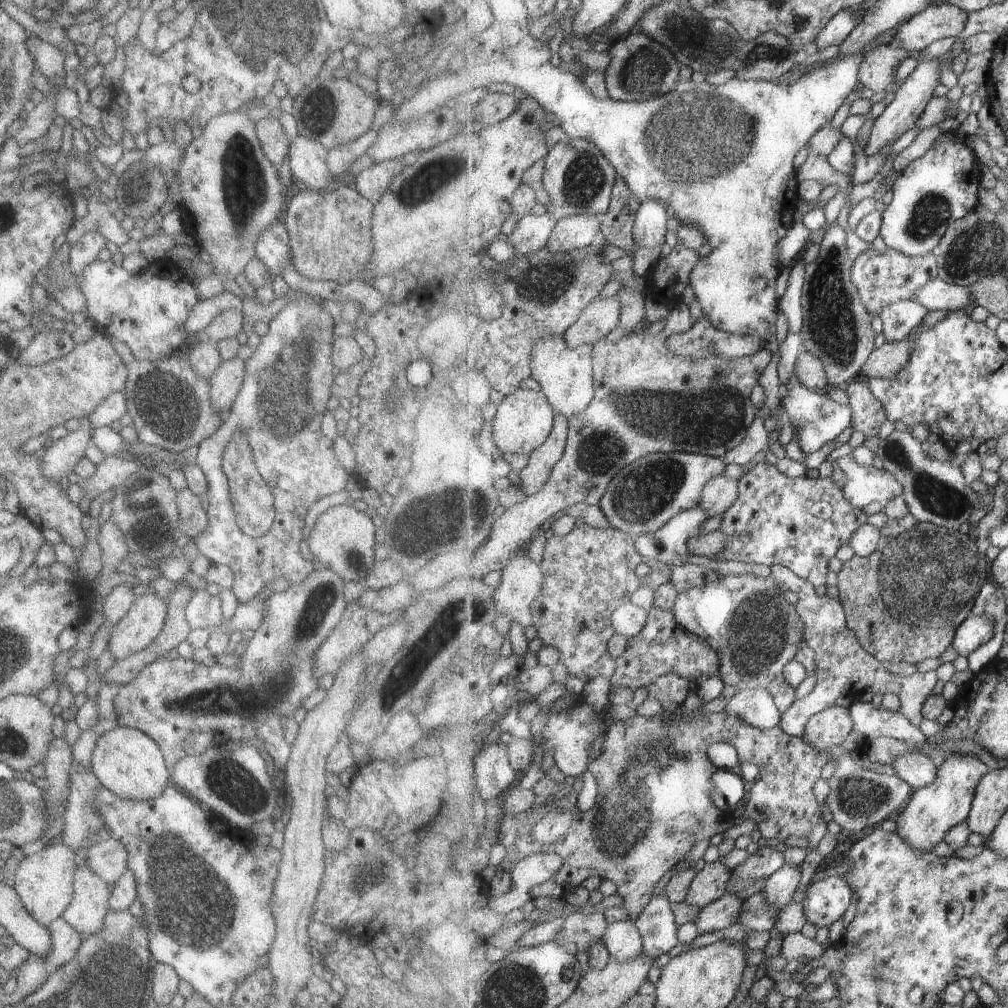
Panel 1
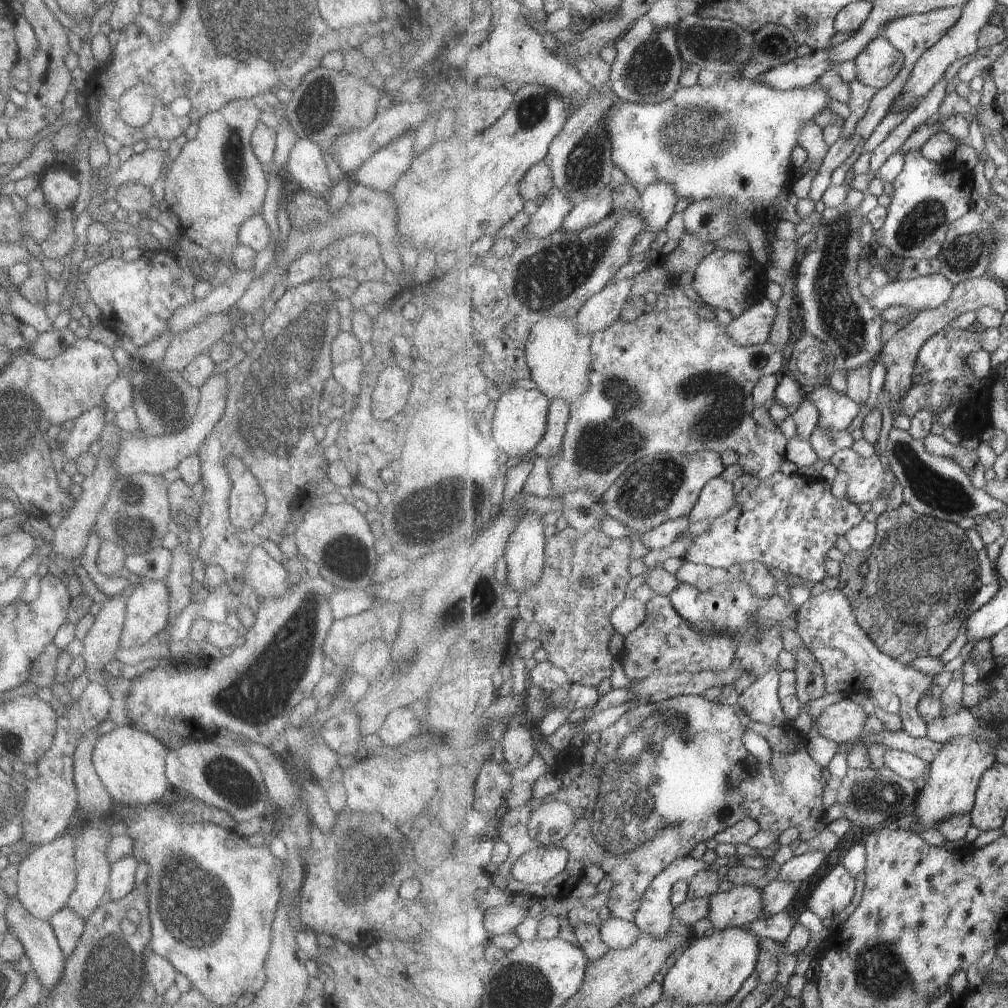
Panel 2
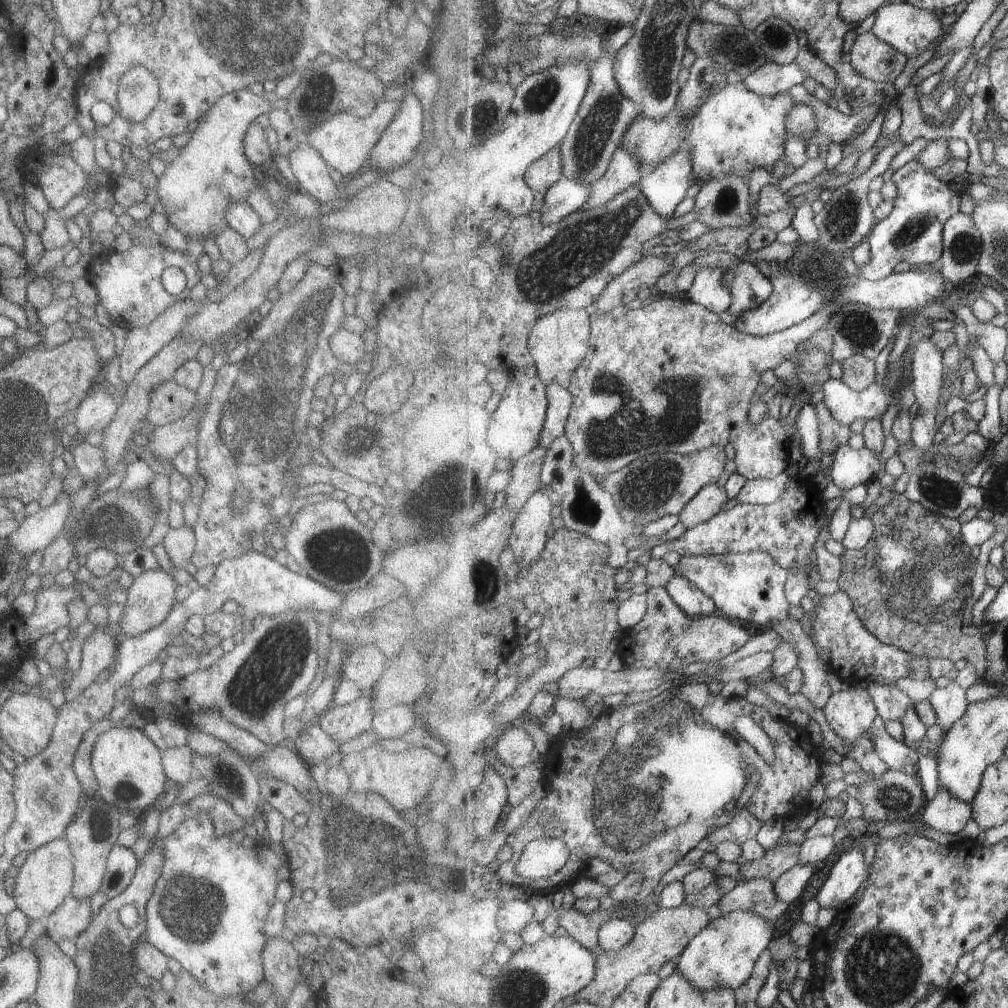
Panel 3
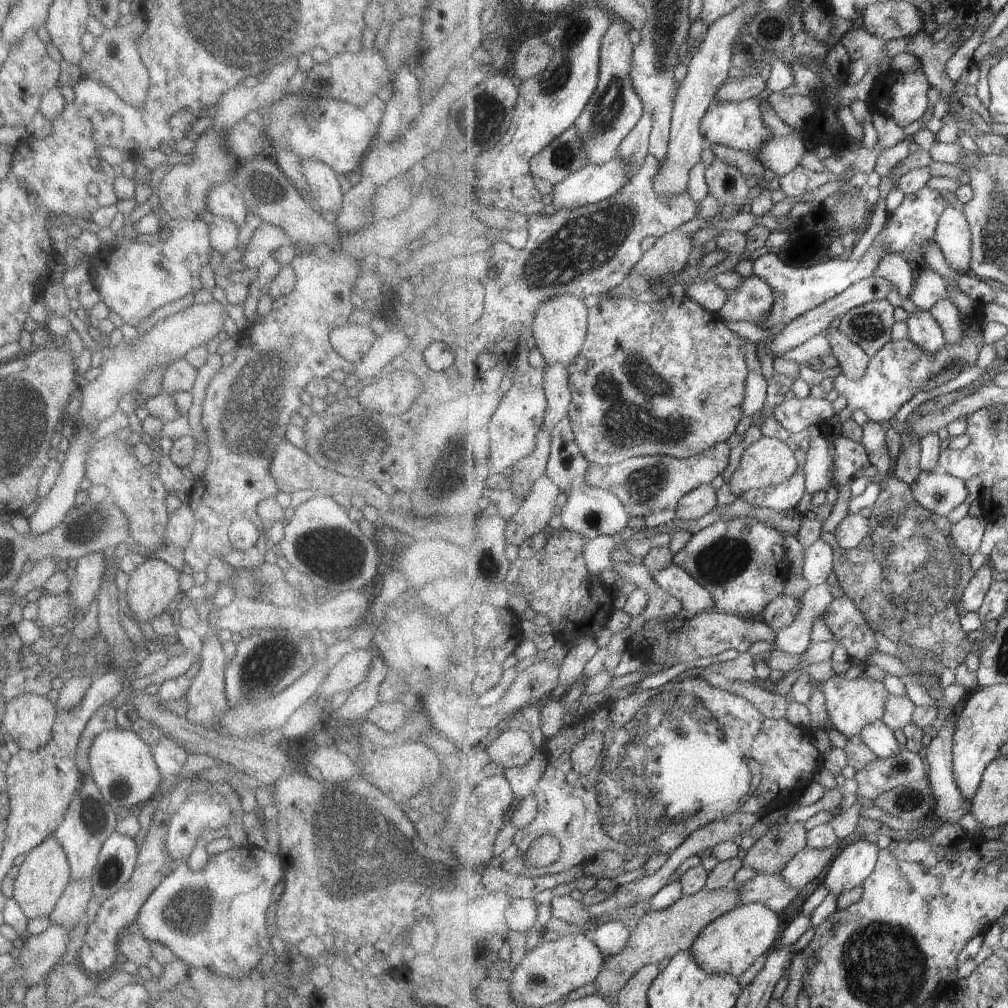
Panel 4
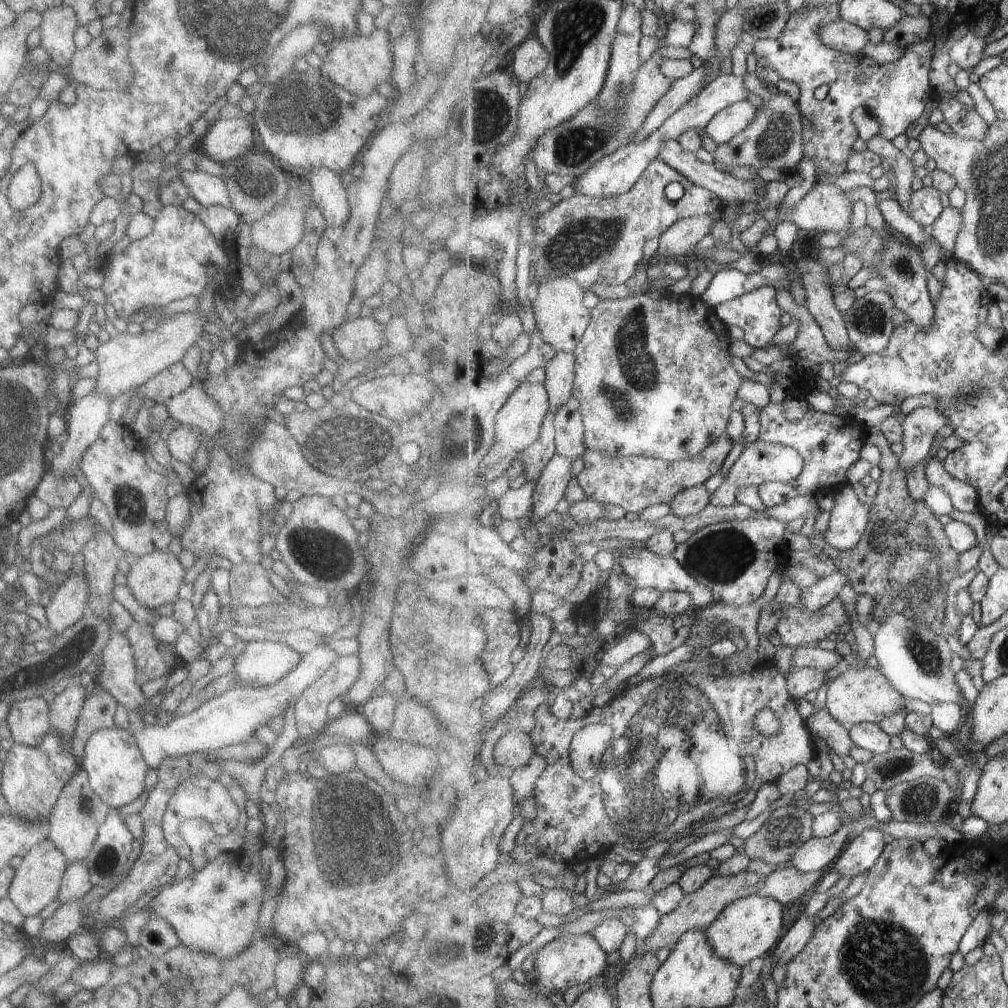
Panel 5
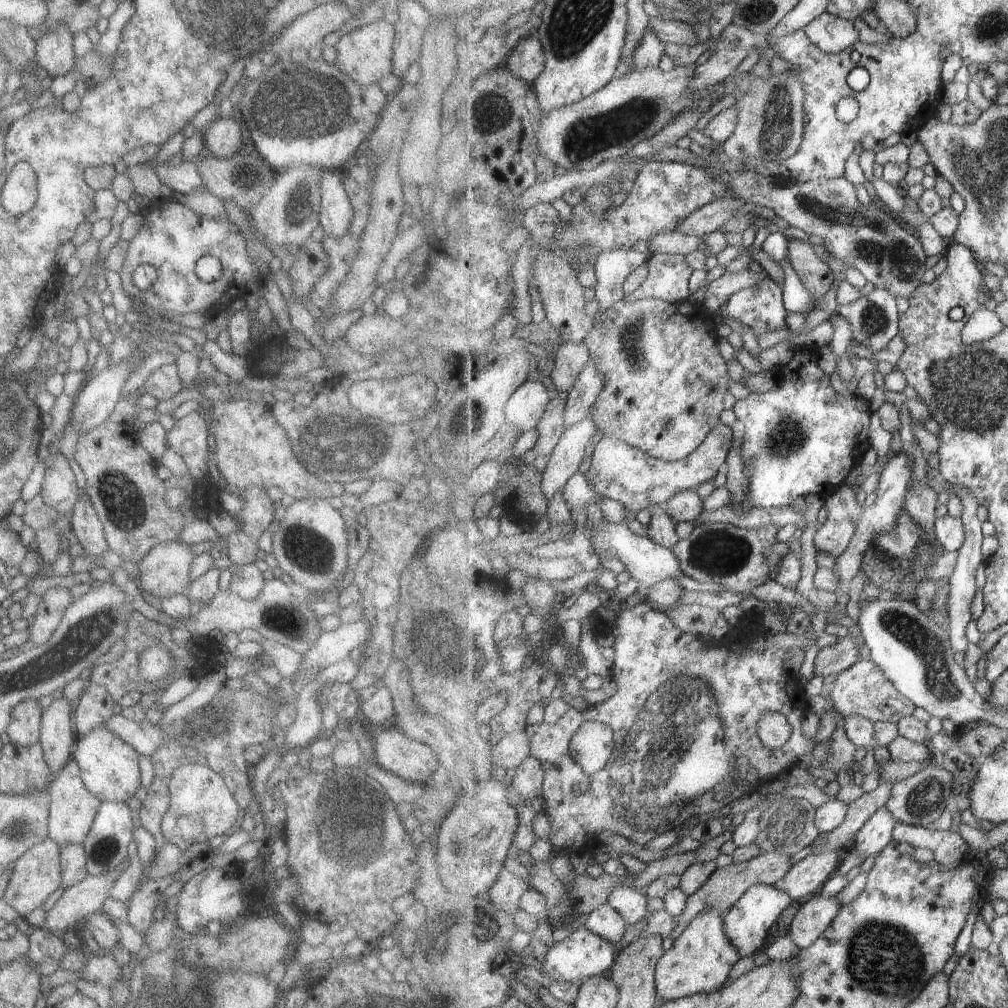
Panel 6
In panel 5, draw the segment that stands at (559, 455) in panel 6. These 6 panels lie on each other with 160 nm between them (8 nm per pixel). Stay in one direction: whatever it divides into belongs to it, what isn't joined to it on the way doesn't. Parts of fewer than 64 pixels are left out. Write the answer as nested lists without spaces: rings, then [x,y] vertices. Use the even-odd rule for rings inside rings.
[[[555,454],[551,463],[543,470],[542,478],[536,482],[533,514],[541,523],[543,518],[556,511],[561,500],[564,500],[565,488],[571,478],[573,478],[573,460]]]

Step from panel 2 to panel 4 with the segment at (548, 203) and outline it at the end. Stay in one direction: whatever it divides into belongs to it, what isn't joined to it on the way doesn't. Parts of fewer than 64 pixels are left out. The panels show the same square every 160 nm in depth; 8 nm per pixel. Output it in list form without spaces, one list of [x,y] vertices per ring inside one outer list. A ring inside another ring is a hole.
[[[619,156],[605,164],[589,164],[555,185],[552,204],[556,210],[575,209],[615,196],[631,180],[631,164]]]

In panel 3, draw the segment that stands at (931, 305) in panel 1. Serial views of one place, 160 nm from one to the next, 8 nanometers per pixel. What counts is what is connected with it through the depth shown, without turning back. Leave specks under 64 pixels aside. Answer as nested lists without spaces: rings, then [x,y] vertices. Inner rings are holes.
[[[939,269],[934,271],[903,271],[902,273],[893,273],[887,278],[879,279],[878,281],[870,281],[869,279],[861,279],[857,284],[851,286],[850,290],[842,296],[836,296],[837,298],[831,298],[831,302],[827,303],[820,311],[813,313],[807,320],[804,320],[798,325],[792,326],[787,330],[773,333],[764,337],[756,337],[755,335],[748,335],[742,333],[736,329],[734,324],[725,324],[721,322],[719,313],[709,310],[702,304],[693,302],[687,297],[675,296],[671,299],[660,299],[655,298],[653,301],[644,304],[644,307],[638,309],[629,309],[625,306],[619,306],[610,313],[602,313],[601,311],[591,313],[591,334],[589,341],[589,352],[582,362],[582,365],[571,374],[570,385],[568,386],[569,392],[573,394],[574,403],[571,409],[568,425],[566,426],[565,436],[569,439],[569,442],[575,449],[574,458],[576,464],[584,470],[585,473],[591,473],[593,476],[602,477],[603,475],[609,475],[617,472],[618,470],[624,469],[629,466],[633,460],[645,458],[650,454],[657,453],[681,453],[682,455],[693,454],[712,446],[727,446],[732,444],[736,450],[736,472],[744,475],[747,479],[754,479],[759,477],[768,477],[771,479],[777,478],[786,466],[790,464],[791,460],[791,443],[790,434],[784,425],[782,420],[778,418],[767,417],[763,422],[759,424],[753,424],[749,420],[749,411],[754,404],[753,398],[759,393],[759,386],[762,382],[764,372],[768,370],[775,370],[780,364],[785,361],[791,361],[793,355],[797,352],[799,346],[803,342],[808,341],[818,330],[827,329],[829,318],[833,317],[833,310],[836,310],[839,305],[852,302],[867,305],[879,310],[893,309],[899,312],[903,310],[916,309],[917,306],[925,308],[933,302],[942,302],[948,295],[952,287],[940,273]]]

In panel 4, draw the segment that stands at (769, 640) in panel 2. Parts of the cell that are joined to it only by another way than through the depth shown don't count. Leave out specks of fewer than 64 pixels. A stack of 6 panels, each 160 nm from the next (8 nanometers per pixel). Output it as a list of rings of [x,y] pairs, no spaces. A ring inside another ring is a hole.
[[[672,563],[663,570],[650,572],[653,580],[669,594],[683,602],[683,614],[695,616],[712,610],[715,602],[711,592],[704,588],[681,566]]]

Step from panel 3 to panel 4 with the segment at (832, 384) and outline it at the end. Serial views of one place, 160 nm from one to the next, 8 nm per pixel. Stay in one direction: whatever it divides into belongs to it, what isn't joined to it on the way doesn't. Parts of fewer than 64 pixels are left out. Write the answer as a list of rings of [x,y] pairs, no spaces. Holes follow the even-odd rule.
[[[967,315],[961,320],[961,332],[963,332],[961,340],[947,342],[947,346],[937,354],[931,354],[924,350],[909,337],[887,342],[882,350],[870,358],[869,367],[863,374],[863,378],[852,380],[849,376],[841,373],[834,378],[834,390],[838,395],[847,398],[848,406],[852,411],[864,411],[872,424],[887,423],[895,417],[903,404],[907,404],[913,396],[921,392],[922,387],[925,387],[930,380],[950,364],[954,362],[965,363],[965,366],[981,364],[980,354],[986,346],[985,340],[983,340],[984,333],[983,330],[975,329],[977,324],[973,324],[973,320],[970,320],[971,317],[971,315]]]

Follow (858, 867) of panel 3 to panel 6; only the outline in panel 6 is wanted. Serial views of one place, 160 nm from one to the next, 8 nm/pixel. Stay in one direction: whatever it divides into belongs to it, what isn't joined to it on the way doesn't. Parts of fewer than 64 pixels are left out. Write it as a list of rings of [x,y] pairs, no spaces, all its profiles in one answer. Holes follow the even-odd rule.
[[[887,806],[880,808],[861,830],[857,833],[854,841],[854,849],[857,853],[861,854],[861,858],[875,858],[894,838],[893,829],[897,824],[895,815],[887,808]]]

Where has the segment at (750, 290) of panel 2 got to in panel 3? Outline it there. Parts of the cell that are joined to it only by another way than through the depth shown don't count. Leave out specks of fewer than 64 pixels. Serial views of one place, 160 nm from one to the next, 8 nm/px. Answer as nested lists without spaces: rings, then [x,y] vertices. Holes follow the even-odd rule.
[[[703,267],[698,270],[693,286],[685,295],[693,302],[706,306],[713,312],[729,310],[733,302],[731,287],[724,276],[727,270],[721,267]]]

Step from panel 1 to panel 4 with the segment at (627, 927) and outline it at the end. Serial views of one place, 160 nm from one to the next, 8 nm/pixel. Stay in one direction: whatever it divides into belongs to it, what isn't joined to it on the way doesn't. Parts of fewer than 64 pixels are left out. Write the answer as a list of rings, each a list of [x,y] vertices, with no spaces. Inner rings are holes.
[[[623,921],[603,923],[593,930],[591,938],[597,943],[606,957],[619,954],[631,938],[632,930]]]

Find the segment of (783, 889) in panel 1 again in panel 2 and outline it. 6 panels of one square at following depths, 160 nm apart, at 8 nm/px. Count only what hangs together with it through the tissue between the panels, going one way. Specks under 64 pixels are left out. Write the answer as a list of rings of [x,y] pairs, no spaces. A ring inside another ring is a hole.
[[[803,847],[795,856],[780,865],[777,879],[800,883],[811,878],[827,860],[827,855],[823,851],[813,851],[810,852],[807,847]]]

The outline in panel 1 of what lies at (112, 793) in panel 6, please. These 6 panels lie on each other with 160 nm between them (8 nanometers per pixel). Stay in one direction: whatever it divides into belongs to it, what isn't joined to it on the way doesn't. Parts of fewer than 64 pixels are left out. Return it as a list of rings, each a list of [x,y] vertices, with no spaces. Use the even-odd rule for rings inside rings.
[[[115,725],[95,741],[90,754],[91,772],[98,784],[120,799],[152,799],[169,784],[168,770],[156,742],[139,730]]]

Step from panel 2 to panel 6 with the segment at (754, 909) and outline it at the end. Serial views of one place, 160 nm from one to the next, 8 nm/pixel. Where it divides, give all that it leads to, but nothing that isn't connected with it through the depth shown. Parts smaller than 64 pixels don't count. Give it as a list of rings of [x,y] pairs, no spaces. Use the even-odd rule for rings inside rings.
[[[835,851],[821,855],[808,854],[803,860],[795,863],[791,870],[773,886],[789,893],[793,900],[802,903],[818,894],[840,864],[839,856]]]

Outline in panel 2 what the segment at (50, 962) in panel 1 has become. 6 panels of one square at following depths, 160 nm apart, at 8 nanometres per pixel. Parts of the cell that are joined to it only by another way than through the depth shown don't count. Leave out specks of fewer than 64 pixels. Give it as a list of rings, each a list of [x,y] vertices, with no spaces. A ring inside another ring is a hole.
[[[64,906],[49,918],[48,923],[53,929],[58,947],[66,957],[81,936],[84,920]]]

